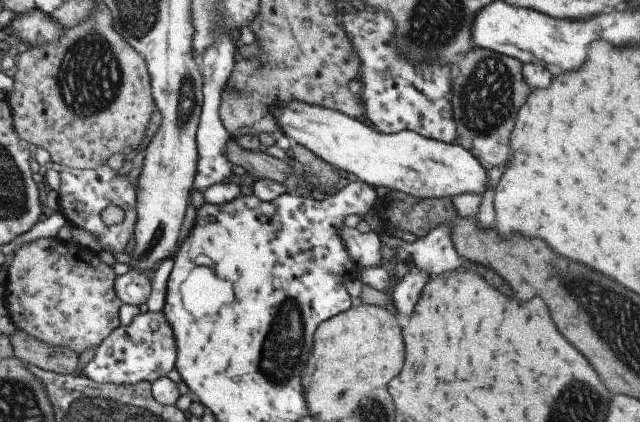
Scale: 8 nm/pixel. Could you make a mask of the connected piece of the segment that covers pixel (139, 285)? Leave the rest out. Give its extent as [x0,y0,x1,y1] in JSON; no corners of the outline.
[113,269,150,306]

